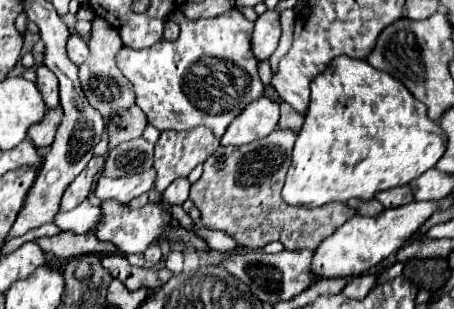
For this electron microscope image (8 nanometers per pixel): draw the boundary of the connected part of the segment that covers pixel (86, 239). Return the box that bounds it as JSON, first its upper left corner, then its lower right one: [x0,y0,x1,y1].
[36,232,116,258]

